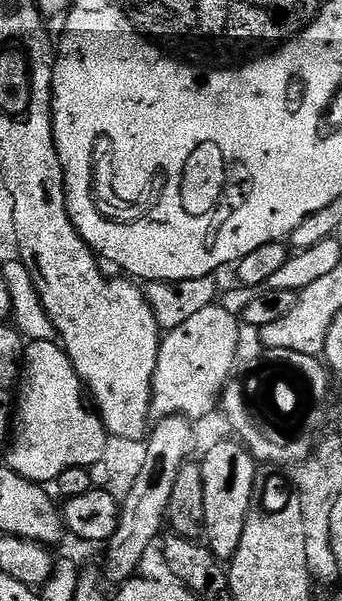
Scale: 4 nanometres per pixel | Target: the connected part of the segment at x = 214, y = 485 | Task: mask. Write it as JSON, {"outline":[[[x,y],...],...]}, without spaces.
{"outline":[[[227,441],[203,452],[202,489],[206,493],[206,525],[203,538],[206,546],[220,561],[230,561],[236,556],[242,541],[242,529],[246,529],[246,517],[252,510],[254,477],[258,463],[248,449],[238,441]]]}

